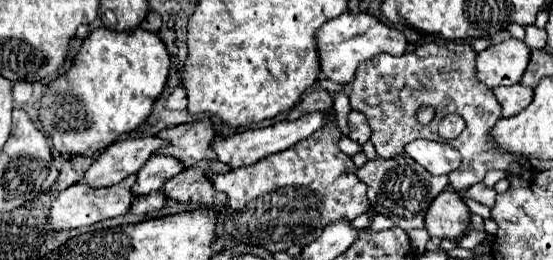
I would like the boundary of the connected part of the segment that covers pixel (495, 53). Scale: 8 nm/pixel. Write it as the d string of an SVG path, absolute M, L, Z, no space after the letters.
M511 37L477 55L477 77L487 87L515 85L523 77L529 59L531 49L525 45L525 41Z

